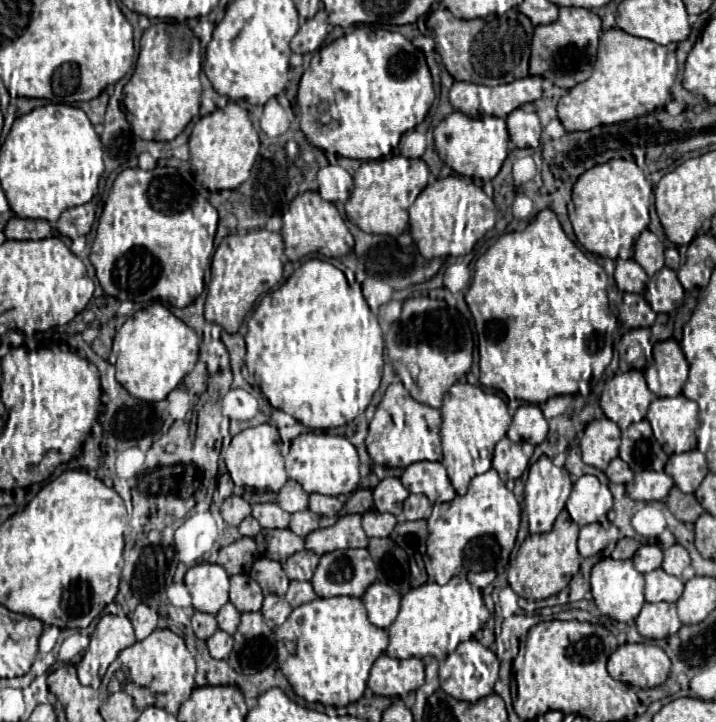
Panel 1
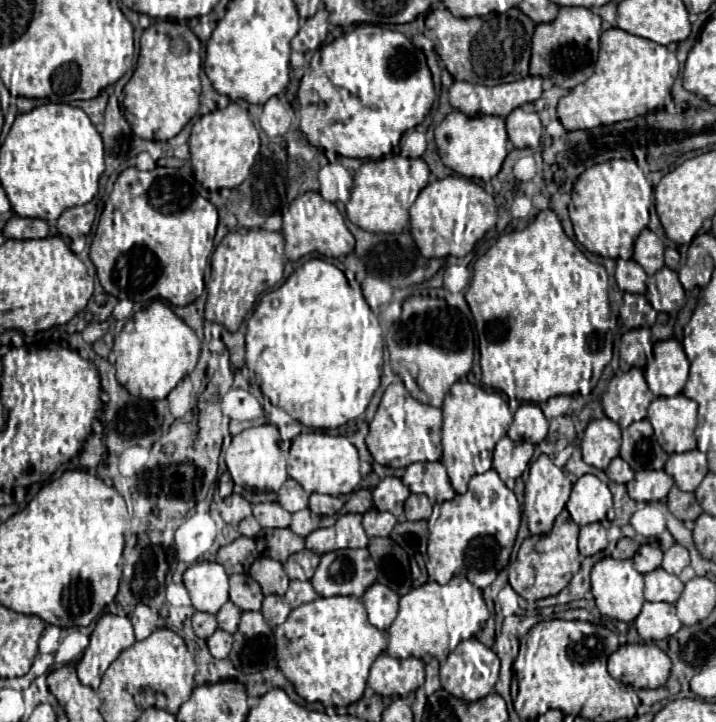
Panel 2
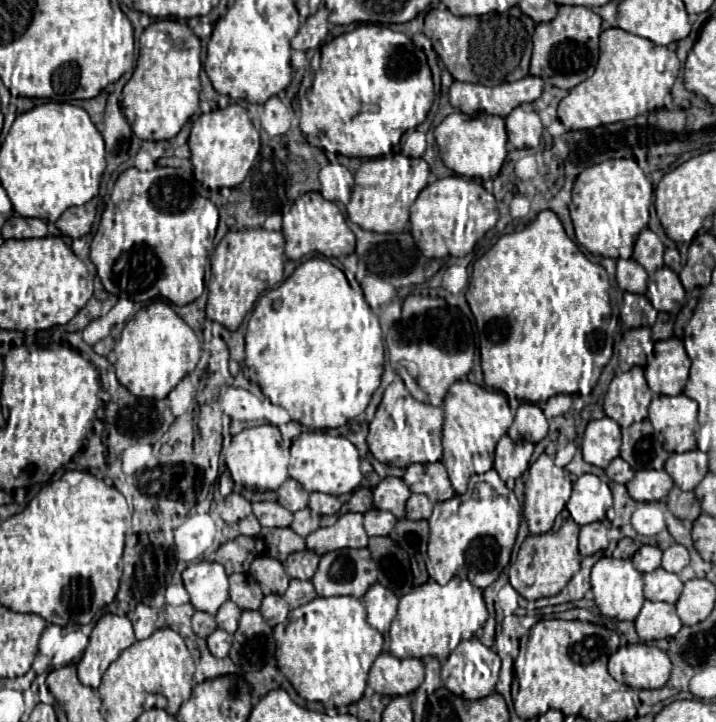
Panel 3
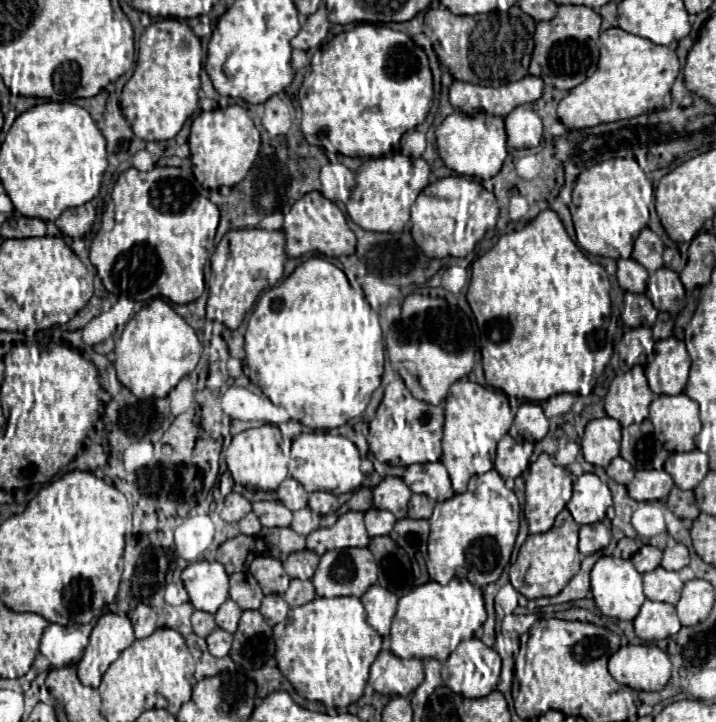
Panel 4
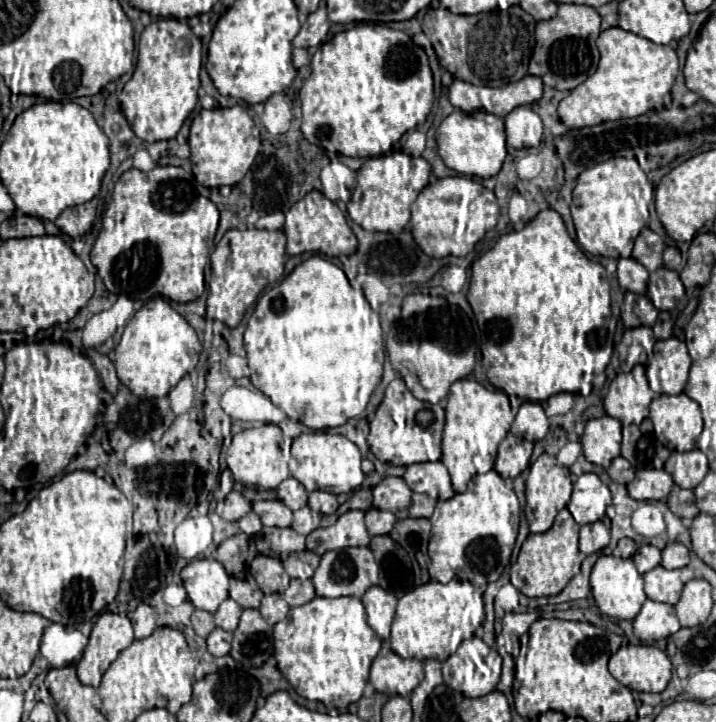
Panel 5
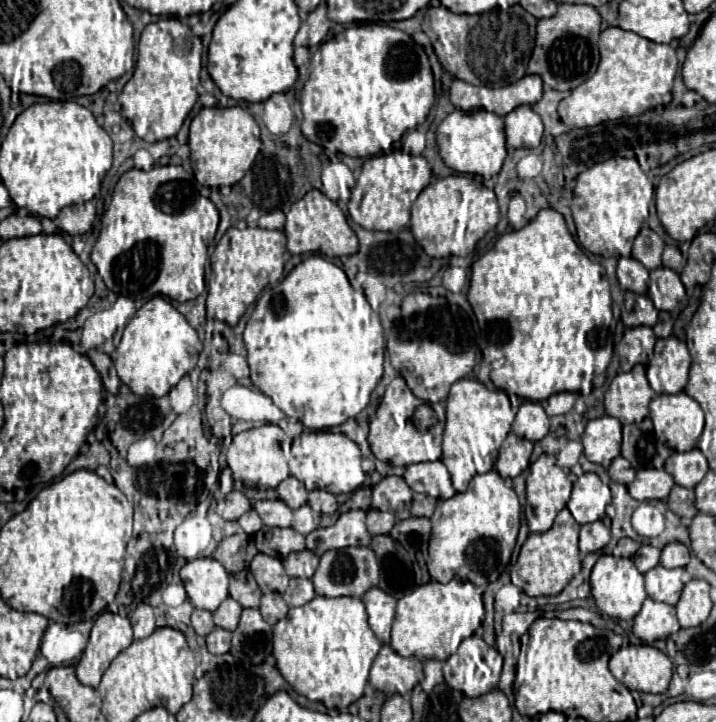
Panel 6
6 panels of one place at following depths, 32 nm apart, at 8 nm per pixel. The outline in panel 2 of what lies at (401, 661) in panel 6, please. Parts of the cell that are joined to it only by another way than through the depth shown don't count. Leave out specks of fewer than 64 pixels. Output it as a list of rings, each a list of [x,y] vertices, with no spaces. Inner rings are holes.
[[[380,654],[370,668],[368,686],[382,696],[408,696],[424,684],[424,662],[418,658],[398,660]]]

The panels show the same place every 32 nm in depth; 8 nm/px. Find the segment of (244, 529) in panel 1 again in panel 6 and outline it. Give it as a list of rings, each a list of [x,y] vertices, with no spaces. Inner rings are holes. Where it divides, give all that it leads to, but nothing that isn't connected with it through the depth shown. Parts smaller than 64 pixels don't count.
[[[254,508],[248,510],[244,516],[240,516],[238,524],[240,524],[242,530],[248,532],[248,534],[256,534],[256,532],[262,528],[262,520],[260,520],[260,516],[258,516],[258,512],[256,512]]]

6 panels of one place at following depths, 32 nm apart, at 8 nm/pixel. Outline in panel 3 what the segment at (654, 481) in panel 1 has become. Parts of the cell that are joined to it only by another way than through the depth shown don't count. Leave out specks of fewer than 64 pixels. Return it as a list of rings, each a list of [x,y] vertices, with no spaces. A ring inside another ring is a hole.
[[[640,470],[626,484],[628,494],[638,502],[662,500],[674,486],[672,478],[664,470]]]

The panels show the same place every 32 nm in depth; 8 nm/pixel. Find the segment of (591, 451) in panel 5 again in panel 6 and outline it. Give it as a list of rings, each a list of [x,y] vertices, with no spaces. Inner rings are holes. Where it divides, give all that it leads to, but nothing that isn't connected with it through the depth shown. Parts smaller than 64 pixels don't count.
[[[602,416],[586,424],[586,430],[582,434],[582,446],[584,446],[584,456],[590,462],[608,468],[610,462],[616,456],[620,456],[620,444],[622,444],[620,420],[612,416]]]

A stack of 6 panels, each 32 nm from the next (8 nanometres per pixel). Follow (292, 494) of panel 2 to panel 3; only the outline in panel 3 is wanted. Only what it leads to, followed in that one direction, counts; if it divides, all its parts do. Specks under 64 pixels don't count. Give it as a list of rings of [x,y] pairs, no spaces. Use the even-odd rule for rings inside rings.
[[[286,478],[286,482],[278,488],[278,502],[284,504],[290,512],[298,512],[308,506],[308,492],[294,478]]]

